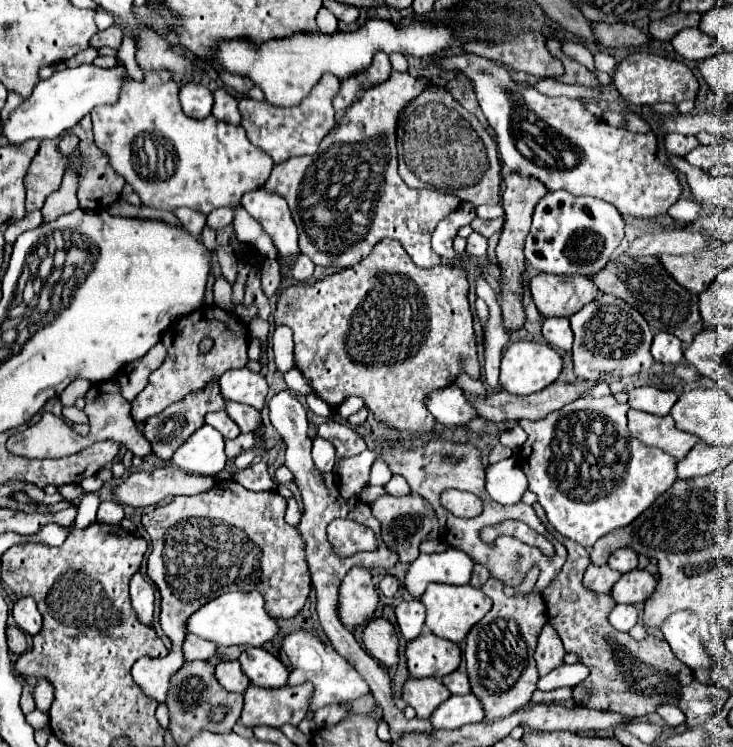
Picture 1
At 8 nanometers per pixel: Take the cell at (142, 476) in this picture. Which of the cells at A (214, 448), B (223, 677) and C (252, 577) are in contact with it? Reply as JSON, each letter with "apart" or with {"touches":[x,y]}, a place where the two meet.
{"A":{"touches":[195,473]},"B":"apart","C":{"touches":[195,493]}}

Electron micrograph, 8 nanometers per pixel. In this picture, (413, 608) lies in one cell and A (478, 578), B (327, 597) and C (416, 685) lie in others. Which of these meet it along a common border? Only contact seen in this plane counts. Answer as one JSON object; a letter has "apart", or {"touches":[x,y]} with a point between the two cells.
{"A":"apart","B":"apart","C":"apart"}

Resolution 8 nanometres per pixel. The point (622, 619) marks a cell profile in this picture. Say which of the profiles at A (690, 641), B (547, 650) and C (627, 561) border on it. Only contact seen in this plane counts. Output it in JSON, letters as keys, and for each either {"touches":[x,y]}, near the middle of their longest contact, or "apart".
{"A":"apart","B":"apart","C":"apart"}

